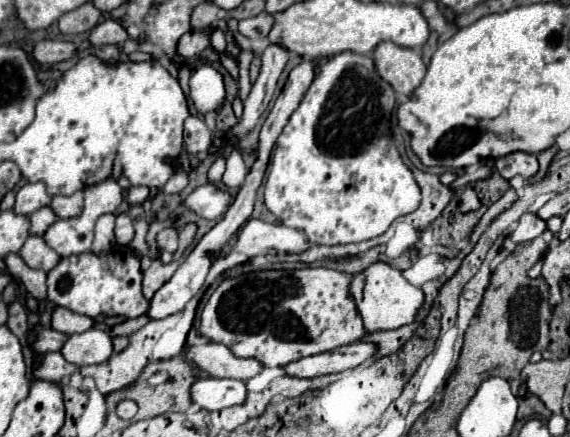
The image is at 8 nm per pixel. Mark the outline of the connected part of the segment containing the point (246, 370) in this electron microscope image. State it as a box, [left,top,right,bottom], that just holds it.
[185,344,261,380]

